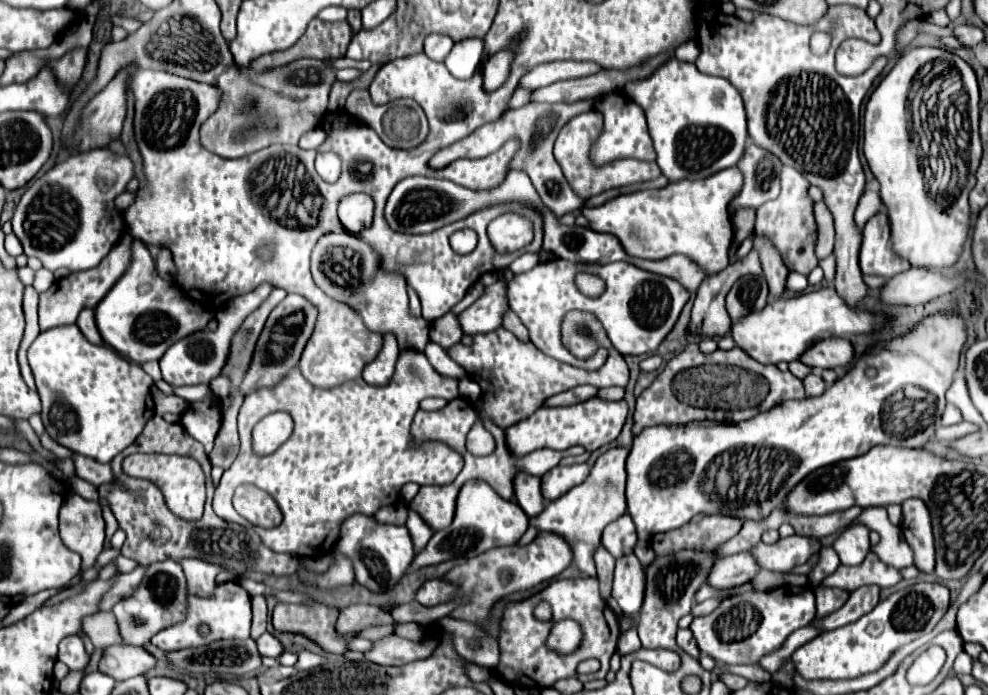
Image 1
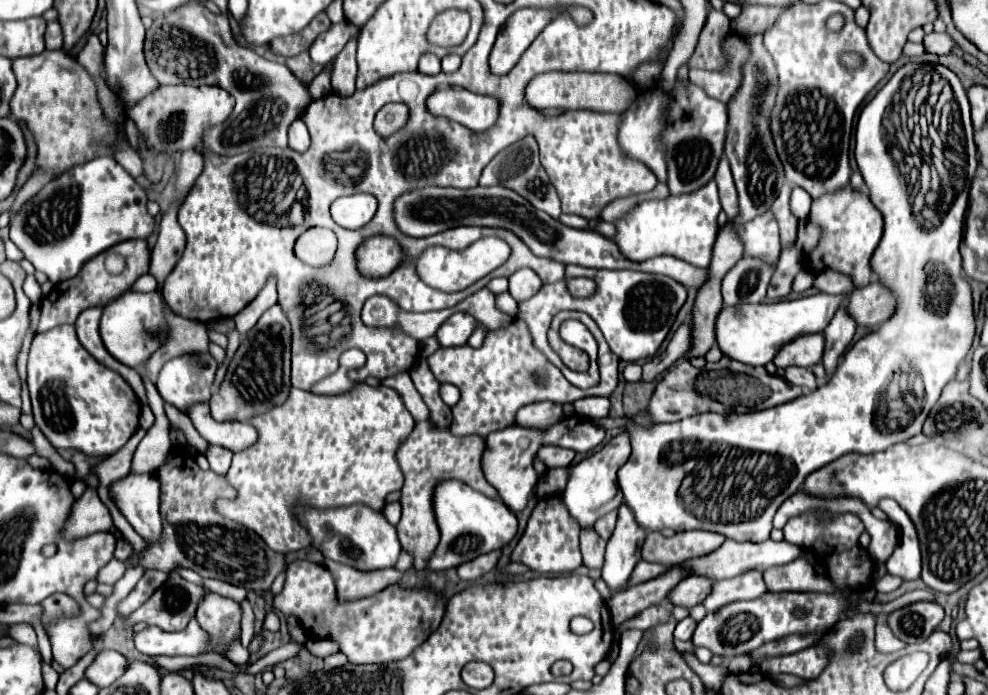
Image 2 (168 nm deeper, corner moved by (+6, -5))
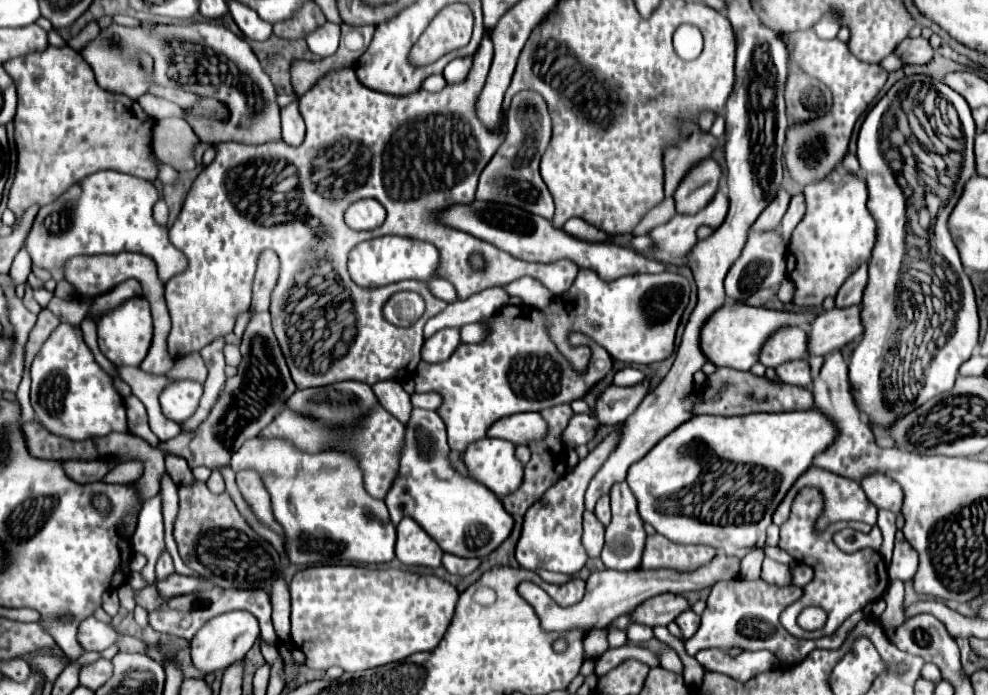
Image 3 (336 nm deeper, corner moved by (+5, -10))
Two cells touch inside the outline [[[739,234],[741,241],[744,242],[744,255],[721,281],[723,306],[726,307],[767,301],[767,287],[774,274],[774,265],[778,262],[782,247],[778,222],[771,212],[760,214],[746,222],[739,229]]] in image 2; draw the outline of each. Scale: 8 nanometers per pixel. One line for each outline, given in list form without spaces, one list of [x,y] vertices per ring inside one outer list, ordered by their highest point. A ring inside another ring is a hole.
[[[771,212],[760,214],[746,222],[739,229],[739,234],[744,242],[745,255],[758,257],[773,265],[778,262],[781,238],[778,222]]]
[[[743,255],[721,281],[723,306],[767,301],[767,287],[775,266],[758,257]]]

